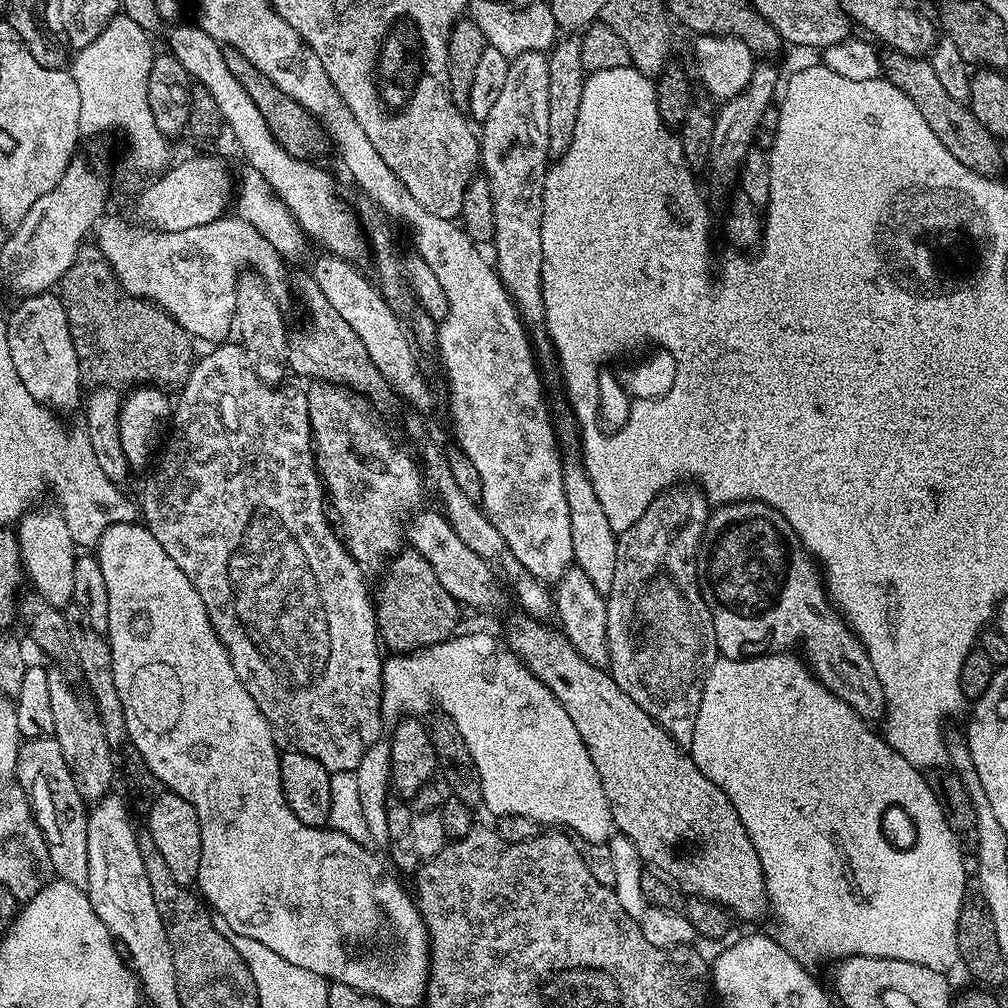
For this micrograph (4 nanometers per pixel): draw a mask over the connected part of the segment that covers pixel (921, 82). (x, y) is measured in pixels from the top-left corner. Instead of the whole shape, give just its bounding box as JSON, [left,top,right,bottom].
[882,50,1004,177]

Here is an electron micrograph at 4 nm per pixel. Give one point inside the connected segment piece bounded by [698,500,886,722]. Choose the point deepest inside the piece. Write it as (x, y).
(764, 589)

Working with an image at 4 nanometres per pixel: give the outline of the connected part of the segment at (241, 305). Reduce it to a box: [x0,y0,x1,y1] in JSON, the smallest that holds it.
[234,270,288,385]

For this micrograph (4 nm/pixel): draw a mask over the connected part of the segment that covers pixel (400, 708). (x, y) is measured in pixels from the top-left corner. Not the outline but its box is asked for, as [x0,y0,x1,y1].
[380,632,614,844]

